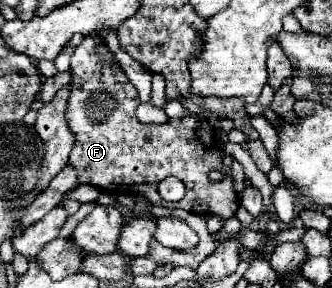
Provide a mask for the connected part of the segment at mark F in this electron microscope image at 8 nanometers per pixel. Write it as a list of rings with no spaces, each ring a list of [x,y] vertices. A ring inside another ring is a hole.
[[[97,29],[93,37],[81,39],[81,43],[75,47],[75,53],[71,57],[71,67],[69,67],[73,79],[71,79],[71,95],[67,99],[67,125],[75,135],[75,145],[69,155],[69,165],[77,169],[77,185],[93,185],[107,193],[129,189],[129,193],[147,197],[149,203],[153,205],[165,205],[169,209],[185,209],[185,205],[191,205],[191,209],[185,209],[185,211],[191,211],[195,215],[205,215],[205,217],[217,215],[221,219],[233,217],[237,211],[237,205],[235,205],[237,193],[233,189],[233,181],[209,179],[211,171],[223,171],[223,163],[221,163],[223,149],[219,145],[217,133],[211,129],[207,121],[199,119],[193,113],[183,113],[181,117],[169,119],[163,125],[143,125],[135,117],[131,117],[131,113],[135,113],[139,105],[137,89],[133,89],[131,81],[127,79],[127,75],[123,73],[121,65],[115,59],[109,59],[109,57],[101,59],[97,55],[97,47],[105,43],[99,31],[101,29]],[[169,175],[175,175],[185,183],[187,193],[179,203],[165,203],[159,199],[157,185]]]

